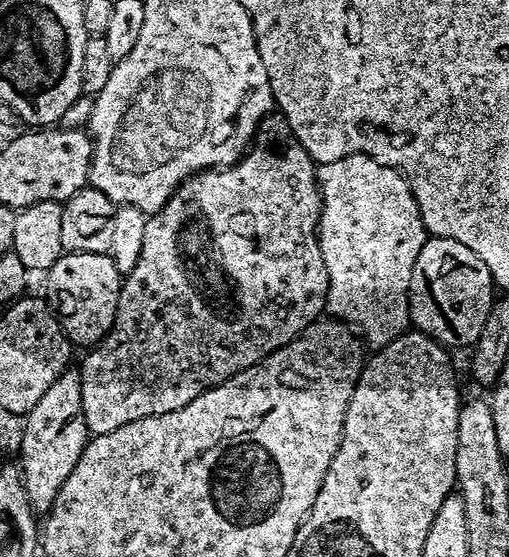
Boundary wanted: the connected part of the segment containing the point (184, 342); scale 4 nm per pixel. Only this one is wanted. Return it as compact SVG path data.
M277 117L269 124L267 130L263 132L258 150L255 152L254 158L243 171L239 172L234 177L227 177L222 181L216 182L214 185L204 186L202 189L196 190L194 194L183 200L182 203L176 207L167 219L162 219L160 223L154 224L149 233L149 245L145 245L145 263L141 269L139 282L134 287L130 288L129 294L124 298L123 308L121 309L121 317L116 318L116 328L112 330L108 338L104 340L102 345L99 345L93 352L82 356L82 365L79 365L81 372L81 401L83 401L83 413L85 415L86 427L90 434L100 435L101 433L113 432L115 429L121 428L122 425L127 425L132 421L140 420L143 417L159 416L161 413L169 413L174 409L184 408L195 398L197 398L203 391L209 390L211 387L220 387L225 385L228 381L237 381L241 377L245 377L253 369L257 369L265 361L269 361L273 357L277 357L285 349L289 349L289 345L293 345L293 341L297 341L297 337L301 337L303 332L312 326L311 318L319 311L319 306L322 305L323 299L325 303L325 296L327 295L327 270L323 267L323 262L319 256L318 249L315 248L315 240L313 238L312 228L307 228L307 195L309 199L309 180L311 178L311 168L313 166L312 160L309 158L309 152L306 143L304 143L301 133L297 129L297 125L292 119L286 117Z

